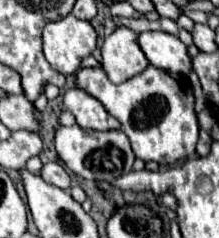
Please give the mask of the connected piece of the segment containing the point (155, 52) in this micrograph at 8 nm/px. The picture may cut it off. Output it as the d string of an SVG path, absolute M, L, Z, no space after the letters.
M141 32L137 34L137 44L153 66L177 74L189 74L191 58L177 36L167 32Z

